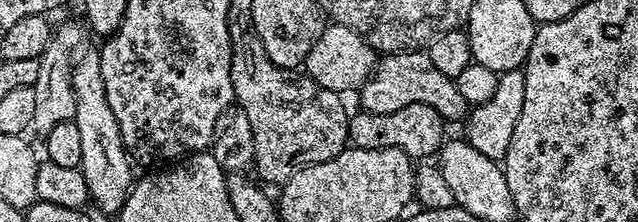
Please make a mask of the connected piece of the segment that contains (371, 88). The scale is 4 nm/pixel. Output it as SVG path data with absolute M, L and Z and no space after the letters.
M421 49L386 54L359 89L360 95L360 110L370 111L376 115L395 113L399 109L407 109L407 105L431 105L442 119L461 121L466 118L470 110L469 103L463 101L463 97L459 94L457 80L439 73L439 69L431 65L431 57L428 53Z

